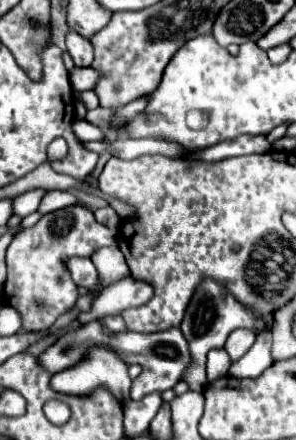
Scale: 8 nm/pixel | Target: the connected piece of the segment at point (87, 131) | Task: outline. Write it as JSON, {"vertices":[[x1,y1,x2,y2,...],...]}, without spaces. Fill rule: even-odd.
{"vertices":[[77,120,75,126,73,126,73,130,75,130,75,136,77,136,81,142,101,140,101,138,103,138,103,130,97,128,97,126,93,126,93,124,89,124,89,122,85,122,85,120]]}

